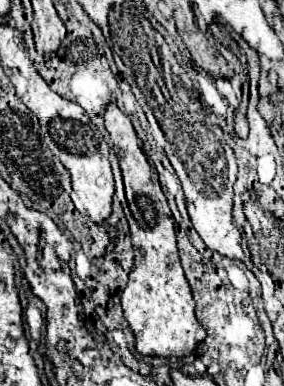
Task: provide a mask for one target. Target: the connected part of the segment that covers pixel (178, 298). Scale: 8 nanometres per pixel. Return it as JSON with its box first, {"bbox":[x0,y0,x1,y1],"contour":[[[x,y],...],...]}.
{"bbox":[104,104,206,358],"contour":[[[108,104],[104,122],[122,168],[126,200],[138,224],[136,228],[130,230],[136,262],[134,270],[130,272],[130,280],[122,292],[124,318],[134,330],[136,350],[144,356],[164,356],[164,358],[168,356],[180,358],[192,354],[194,348],[206,338],[206,330],[194,316],[194,298],[178,258],[174,218],[168,208],[166,196],[162,194],[158,172],[154,166],[150,166],[142,150],[142,140],[136,136],[130,118],[116,104]]]}

